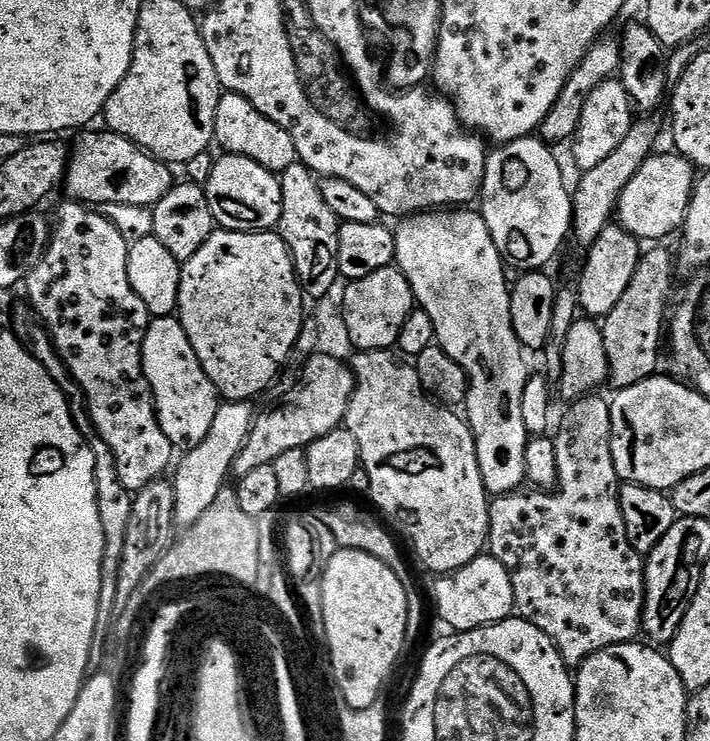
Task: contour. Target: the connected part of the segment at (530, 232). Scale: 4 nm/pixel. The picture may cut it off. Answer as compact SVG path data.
M530 135L501 144L488 153L478 211L500 255L519 270L547 269L572 232L570 188L564 185L564 172L551 151L555 152L545 141Z

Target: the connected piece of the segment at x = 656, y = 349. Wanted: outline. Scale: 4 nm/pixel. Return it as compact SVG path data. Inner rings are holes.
M652 246L652 248L643 253L638 262L638 270L634 270L634 278L630 278L630 286L626 286L626 294L622 294L622 299L618 301L618 306L614 306L614 310L610 310L608 316L603 317L602 320L602 331L604 334L604 341L606 342L606 358L608 359L608 379L613 389L619 390L626 386L634 386L634 382L642 382L646 378L657 375L658 368L656 363L660 360L660 335L665 335L666 332L666 316L664 320L664 303L668 300L668 291L672 288L672 264L674 268L674 256L664 249L664 246Z

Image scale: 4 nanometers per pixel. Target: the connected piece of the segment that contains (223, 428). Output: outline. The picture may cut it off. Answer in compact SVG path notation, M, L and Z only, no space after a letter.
M225 401L215 412L213 425L206 438L198 446L189 449L181 462L177 463L172 477L175 490L173 527L178 530L189 528L213 505L221 489L225 487L232 465L237 458L254 419L253 405L249 401Z

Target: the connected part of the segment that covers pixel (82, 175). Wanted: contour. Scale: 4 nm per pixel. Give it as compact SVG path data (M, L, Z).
M116 132L79 133L76 145L71 145L68 166L62 177L62 188L68 191L67 199L89 206L118 202L122 206L152 208L171 190L173 169L155 160L150 153L122 138Z

